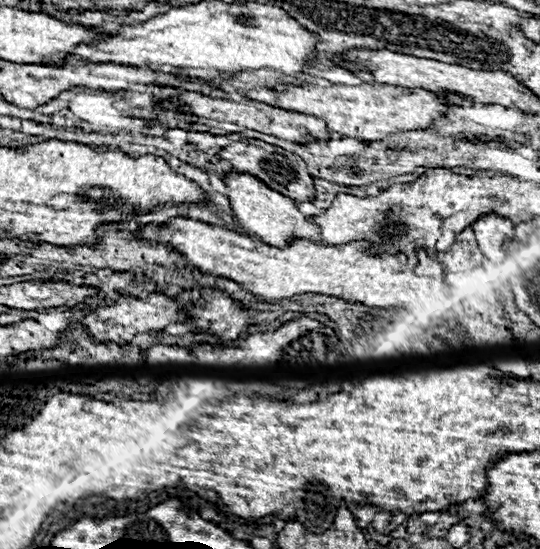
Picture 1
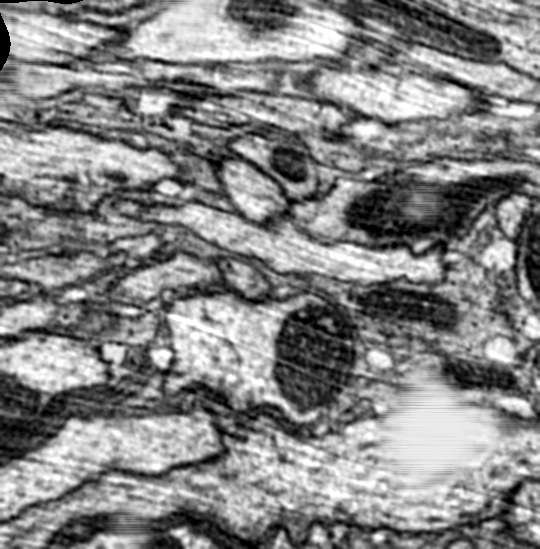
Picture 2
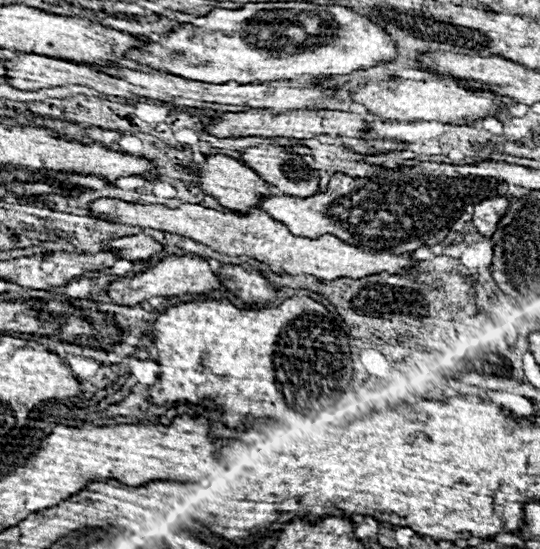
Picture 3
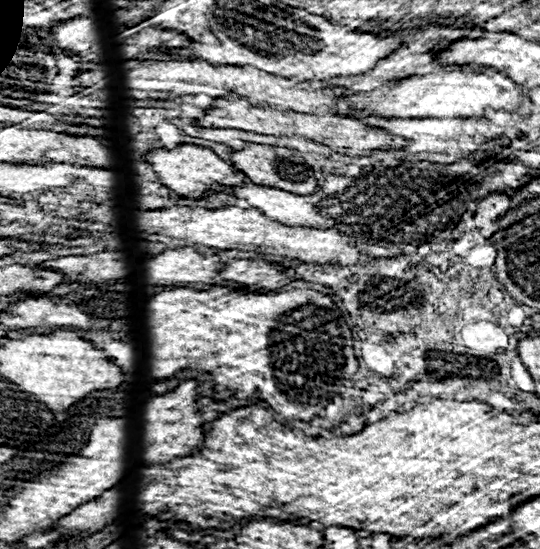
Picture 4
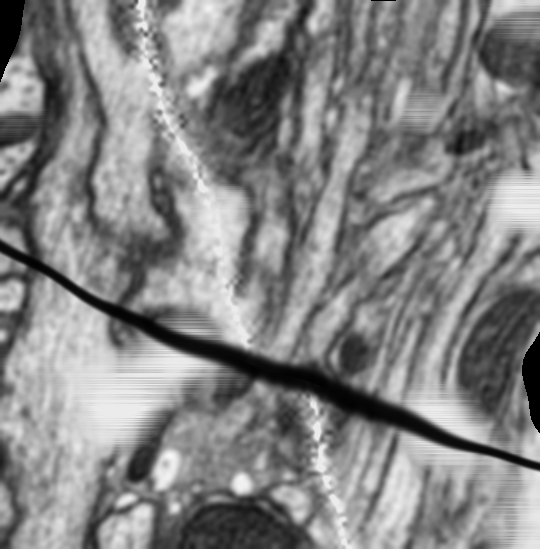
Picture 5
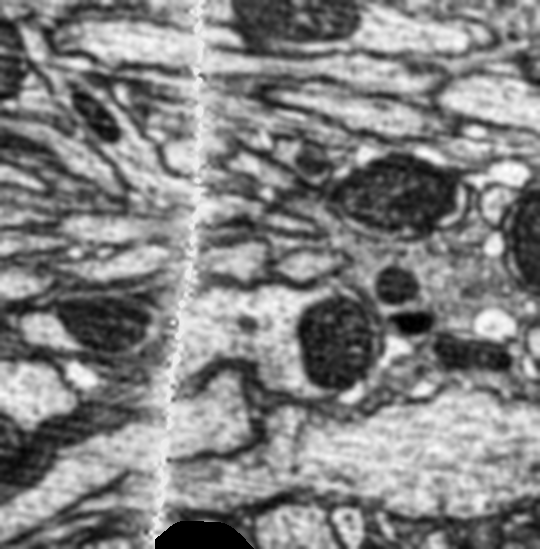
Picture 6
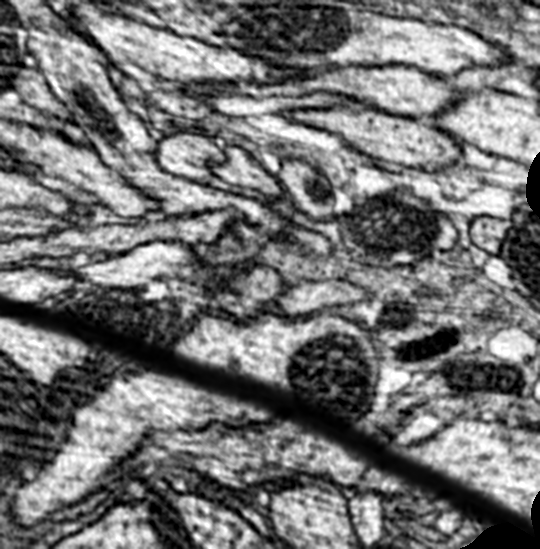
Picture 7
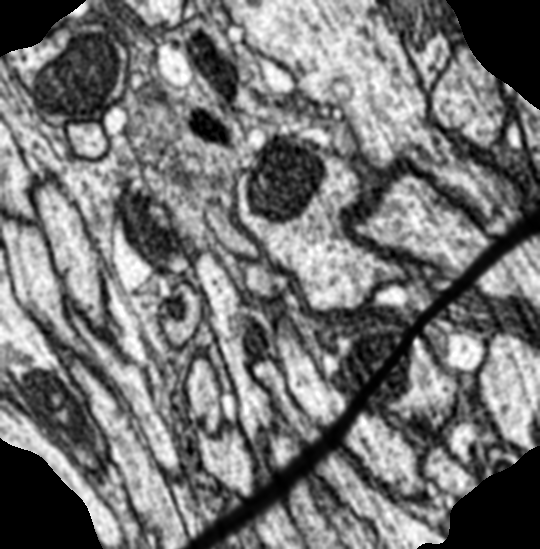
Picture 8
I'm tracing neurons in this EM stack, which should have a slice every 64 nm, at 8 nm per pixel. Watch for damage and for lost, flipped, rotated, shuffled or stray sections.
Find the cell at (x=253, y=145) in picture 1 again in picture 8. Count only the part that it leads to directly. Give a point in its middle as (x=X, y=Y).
(x=180, y=315)

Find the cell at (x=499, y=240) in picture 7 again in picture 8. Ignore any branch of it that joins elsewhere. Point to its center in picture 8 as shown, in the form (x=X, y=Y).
(x=89, y=140)

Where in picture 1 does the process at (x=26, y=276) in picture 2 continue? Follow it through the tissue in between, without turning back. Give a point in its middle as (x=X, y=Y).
(x=36, y=295)

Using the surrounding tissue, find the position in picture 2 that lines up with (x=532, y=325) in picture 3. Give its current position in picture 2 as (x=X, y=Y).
(x=539, y=345)

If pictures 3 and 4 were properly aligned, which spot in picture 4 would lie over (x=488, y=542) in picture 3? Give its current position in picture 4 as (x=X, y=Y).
(x=469, y=534)

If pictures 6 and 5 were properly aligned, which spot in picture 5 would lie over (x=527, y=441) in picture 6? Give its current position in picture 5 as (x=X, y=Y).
(x=66, y=487)

